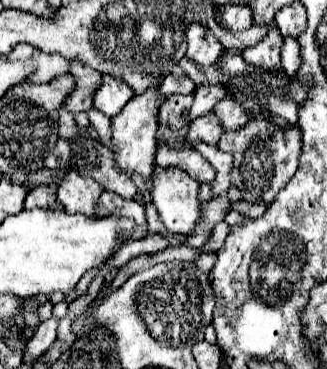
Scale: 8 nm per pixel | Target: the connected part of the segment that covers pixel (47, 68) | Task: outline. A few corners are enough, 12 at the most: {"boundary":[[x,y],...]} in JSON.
{"boundary":[[43,51],[33,55],[33,83],[49,83],[69,73],[69,61]]}

